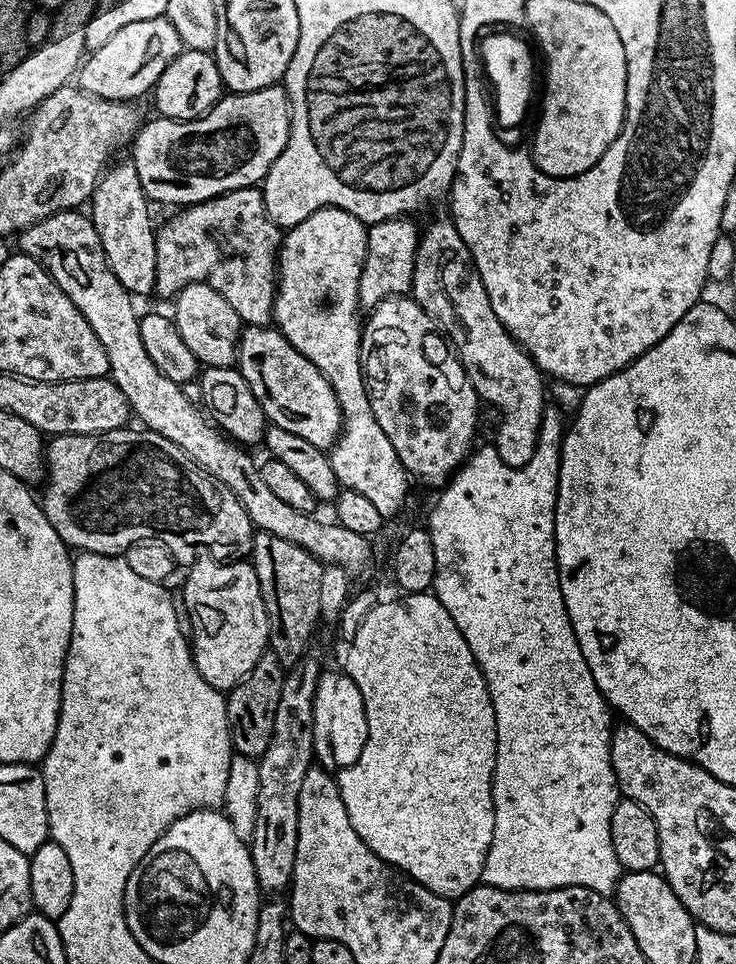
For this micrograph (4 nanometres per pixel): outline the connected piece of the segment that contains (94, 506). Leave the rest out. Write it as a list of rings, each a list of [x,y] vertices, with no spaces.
[[[125,426],[118,430],[109,432],[99,432],[89,436],[53,436],[46,444],[46,479],[43,481],[44,496],[42,495],[42,507],[46,518],[50,518],[50,526],[58,530],[58,534],[63,538],[69,549],[79,550],[80,552],[93,552],[94,554],[106,554],[115,556],[123,553],[124,549],[129,548],[134,542],[142,538],[157,536],[170,550],[170,554],[180,566],[191,566],[197,560],[222,560],[231,561],[233,558],[244,558],[251,553],[252,537],[254,535],[254,525],[252,519],[246,514],[242,502],[229,490],[222,482],[218,482],[212,477],[205,468],[200,468],[193,460],[184,453],[170,438],[162,438],[162,434],[139,430],[135,432],[132,426]]]

